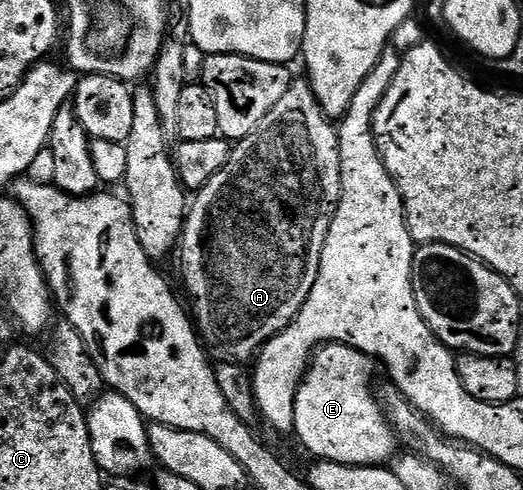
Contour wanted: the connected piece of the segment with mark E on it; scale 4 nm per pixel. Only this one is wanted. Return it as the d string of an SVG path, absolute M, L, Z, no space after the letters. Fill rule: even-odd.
M329 343L316 350L294 403L294 437L313 453L313 458L339 465L380 467L397 456L395 430L368 387L368 365L369 358L348 345Z

